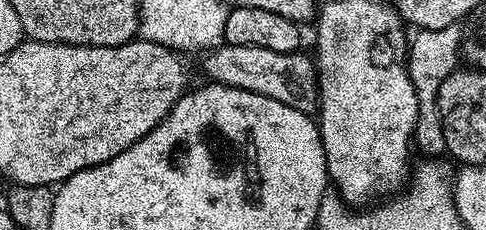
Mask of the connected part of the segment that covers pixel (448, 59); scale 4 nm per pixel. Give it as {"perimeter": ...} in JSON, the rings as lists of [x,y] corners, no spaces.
{"perimeter":[[[459,26],[417,30],[416,35],[411,36],[408,45],[408,72],[414,81],[414,89],[418,93],[420,102],[420,112],[412,138],[415,150],[420,150],[424,157],[440,157],[448,149],[446,137],[442,133],[440,114],[436,112],[436,98],[438,89],[442,89],[442,81],[446,81],[446,77],[450,77],[450,73],[457,70],[458,56],[460,55],[460,33]]]}

